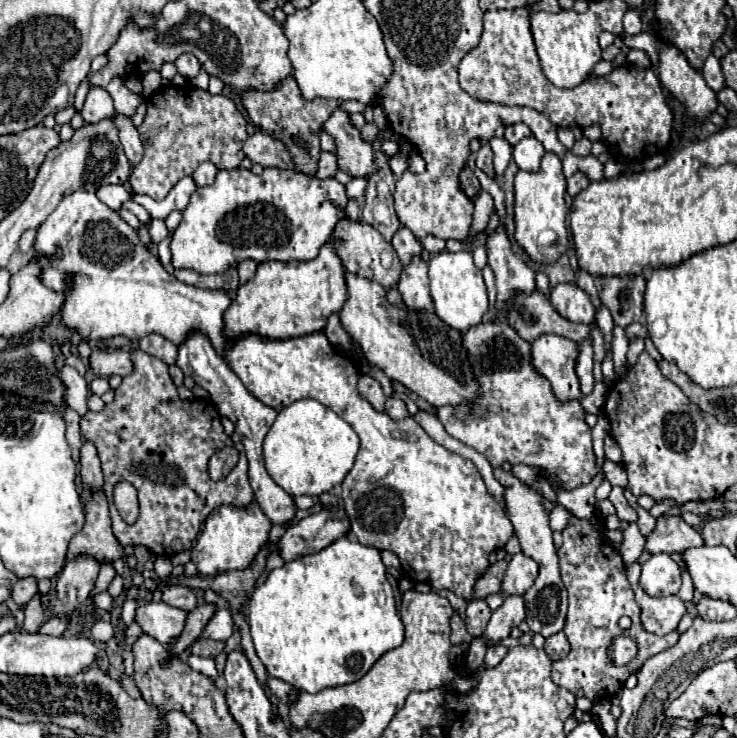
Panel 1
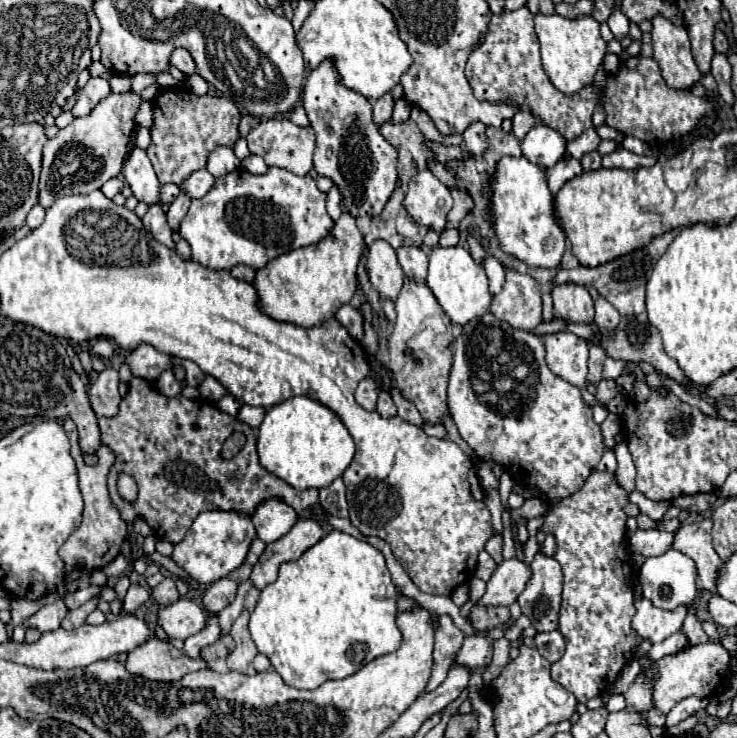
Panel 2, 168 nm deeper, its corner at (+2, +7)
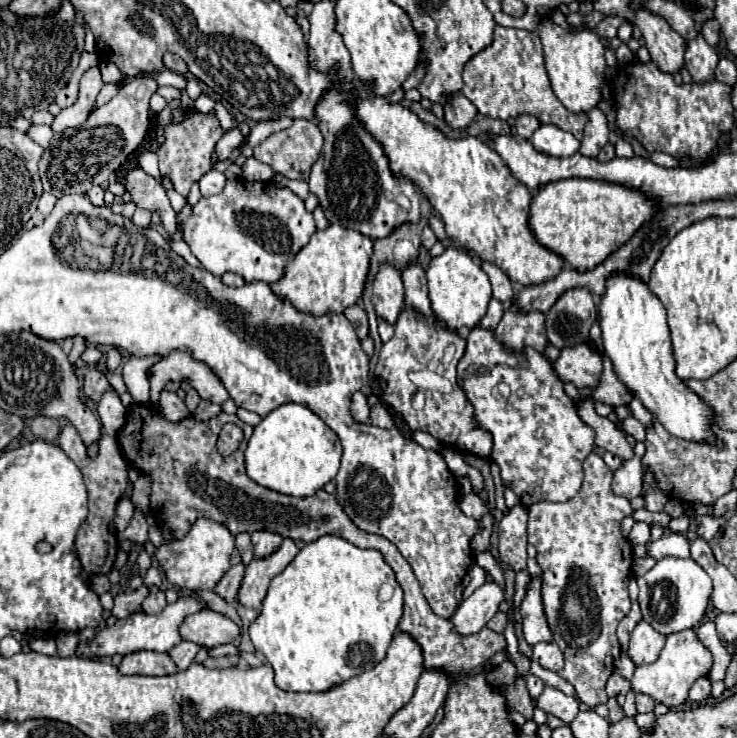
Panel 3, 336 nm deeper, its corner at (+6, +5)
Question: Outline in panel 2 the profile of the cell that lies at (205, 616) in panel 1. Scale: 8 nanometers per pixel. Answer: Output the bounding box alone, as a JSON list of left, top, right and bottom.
[204,577,238,613]

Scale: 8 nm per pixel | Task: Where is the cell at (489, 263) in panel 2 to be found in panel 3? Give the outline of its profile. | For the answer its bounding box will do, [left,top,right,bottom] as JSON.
[480,299,504,327]

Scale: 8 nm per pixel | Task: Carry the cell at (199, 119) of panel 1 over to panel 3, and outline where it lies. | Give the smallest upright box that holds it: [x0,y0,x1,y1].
[158,113,224,195]

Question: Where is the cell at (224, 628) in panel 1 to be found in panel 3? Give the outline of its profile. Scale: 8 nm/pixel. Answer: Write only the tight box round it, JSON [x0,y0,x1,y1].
[168,641,200,671]

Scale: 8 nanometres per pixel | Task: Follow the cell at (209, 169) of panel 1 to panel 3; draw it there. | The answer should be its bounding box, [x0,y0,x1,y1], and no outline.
[216,129,244,161]

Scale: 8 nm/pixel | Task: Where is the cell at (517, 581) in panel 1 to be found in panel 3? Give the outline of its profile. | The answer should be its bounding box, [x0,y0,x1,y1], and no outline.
[452,581,506,635]

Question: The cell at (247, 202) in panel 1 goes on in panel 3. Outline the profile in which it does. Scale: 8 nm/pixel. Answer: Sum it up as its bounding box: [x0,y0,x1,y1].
[184,179,316,283]

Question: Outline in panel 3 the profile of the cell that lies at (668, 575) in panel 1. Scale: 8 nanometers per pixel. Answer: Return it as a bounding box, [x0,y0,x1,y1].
[638,557,712,635]

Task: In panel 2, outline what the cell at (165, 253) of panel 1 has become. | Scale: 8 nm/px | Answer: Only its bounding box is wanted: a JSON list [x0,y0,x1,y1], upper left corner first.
[168,193,190,229]

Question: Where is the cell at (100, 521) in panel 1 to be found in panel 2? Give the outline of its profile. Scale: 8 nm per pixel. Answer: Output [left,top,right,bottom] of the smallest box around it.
[58,419,128,569]

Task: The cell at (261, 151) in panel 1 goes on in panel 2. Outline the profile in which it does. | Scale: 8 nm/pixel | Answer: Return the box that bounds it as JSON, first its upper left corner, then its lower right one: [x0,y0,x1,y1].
[246,119,316,175]

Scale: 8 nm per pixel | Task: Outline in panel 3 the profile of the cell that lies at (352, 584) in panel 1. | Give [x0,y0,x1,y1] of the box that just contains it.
[248,535,403,693]

